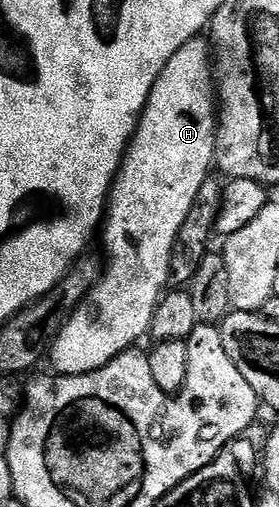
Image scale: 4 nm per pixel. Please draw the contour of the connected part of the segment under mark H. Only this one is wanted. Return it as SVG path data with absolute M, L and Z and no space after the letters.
M199 37L188 41L188 45L180 45L172 61L164 65L156 85L152 85L146 108L138 119L138 128L122 156L122 166L110 186L104 226L100 231L100 239L102 235L106 242L104 274L54 338L48 363L54 366L51 368L57 374L83 375L100 369L120 352L131 350L137 339L147 338L158 301L170 283L172 245L176 245L176 233L180 233L180 225L184 225L184 217L188 217L200 185L211 178L215 134L216 80L212 70L212 47L205 38Z

